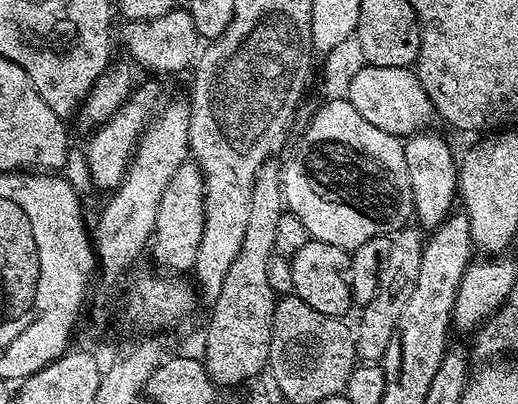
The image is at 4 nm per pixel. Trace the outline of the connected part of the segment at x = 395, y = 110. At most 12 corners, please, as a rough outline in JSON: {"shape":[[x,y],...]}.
{"shape":[[365,64],[347,100],[378,130],[427,129],[434,109],[412,68]]}

